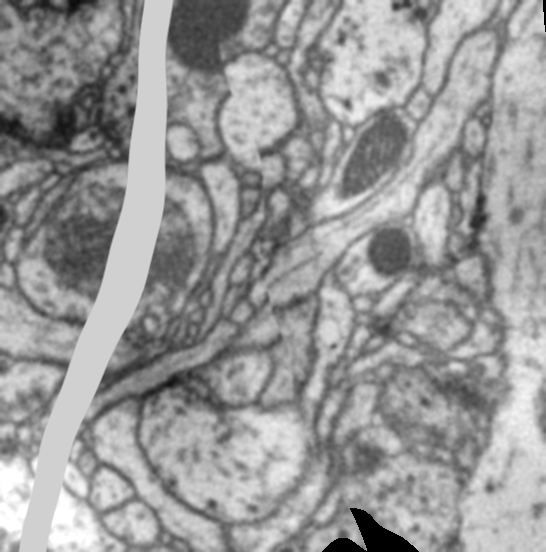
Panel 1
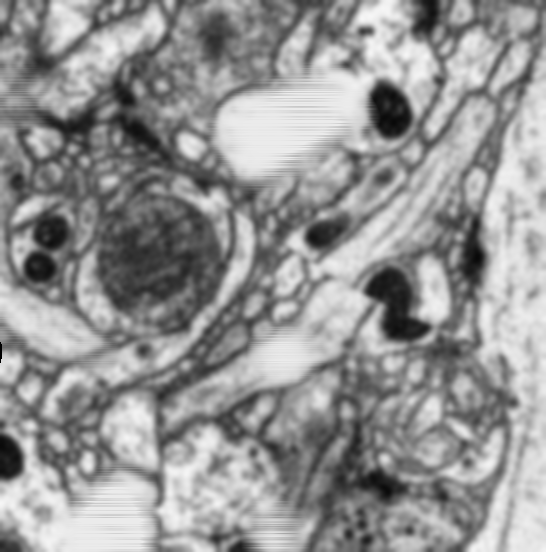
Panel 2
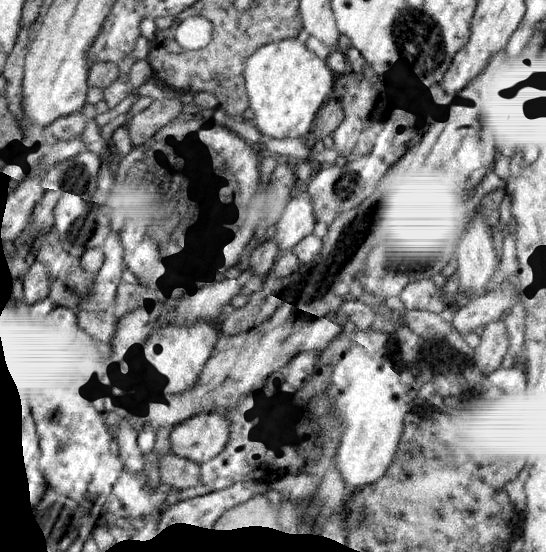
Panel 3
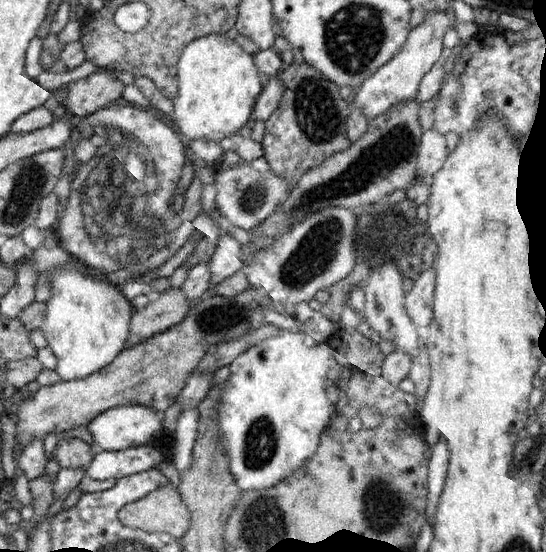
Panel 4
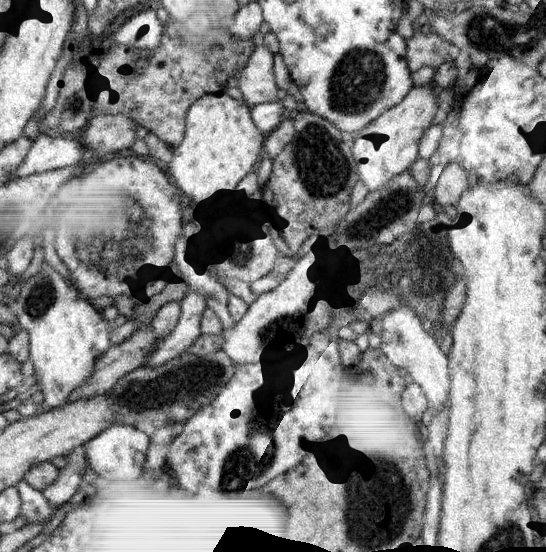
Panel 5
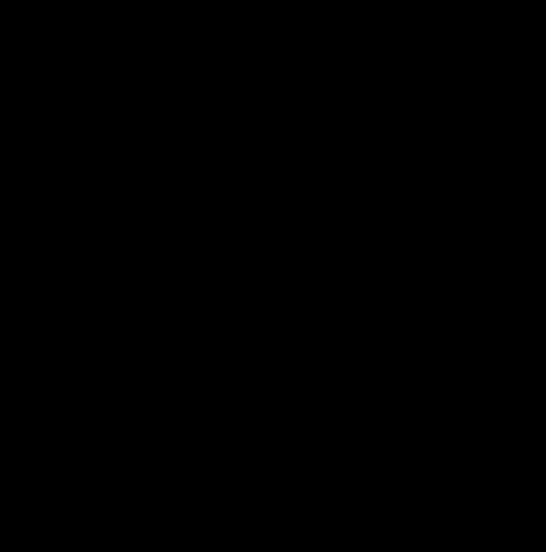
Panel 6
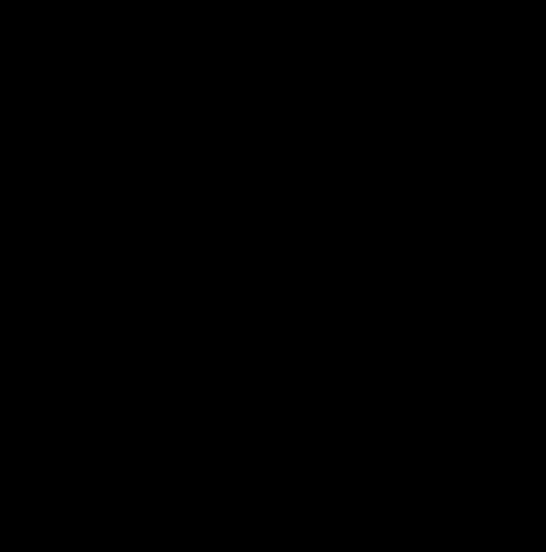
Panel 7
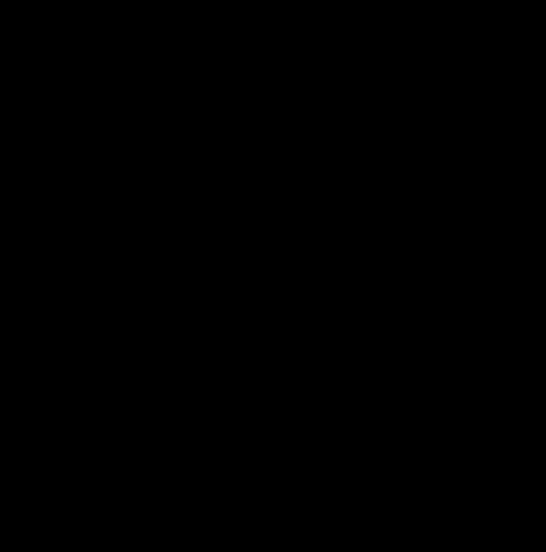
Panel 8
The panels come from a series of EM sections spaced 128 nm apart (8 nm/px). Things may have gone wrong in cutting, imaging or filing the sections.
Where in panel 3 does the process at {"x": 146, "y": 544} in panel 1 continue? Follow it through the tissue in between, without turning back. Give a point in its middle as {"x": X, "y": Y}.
{"x": 180, "y": 474}

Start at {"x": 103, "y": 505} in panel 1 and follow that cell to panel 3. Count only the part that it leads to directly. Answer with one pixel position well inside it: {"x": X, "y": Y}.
{"x": 198, "y": 439}

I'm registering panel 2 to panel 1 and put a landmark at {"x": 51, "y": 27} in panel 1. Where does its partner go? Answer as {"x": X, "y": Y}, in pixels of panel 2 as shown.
{"x": 80, "y": 24}

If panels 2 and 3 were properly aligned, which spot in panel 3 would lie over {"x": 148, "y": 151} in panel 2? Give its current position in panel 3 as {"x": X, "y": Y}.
{"x": 188, "y": 106}

